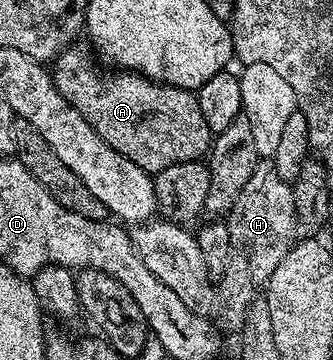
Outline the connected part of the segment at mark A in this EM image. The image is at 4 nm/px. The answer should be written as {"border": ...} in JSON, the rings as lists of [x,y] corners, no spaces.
{"border":[[[89,43],[70,44],[52,61],[54,85],[116,154],[124,154],[136,166],[155,174],[177,163],[201,161],[209,153],[212,134],[208,122],[204,122],[197,95],[191,89],[149,80],[129,70],[115,71],[113,76],[105,72],[110,71],[105,67],[98,68],[97,63]]]}

